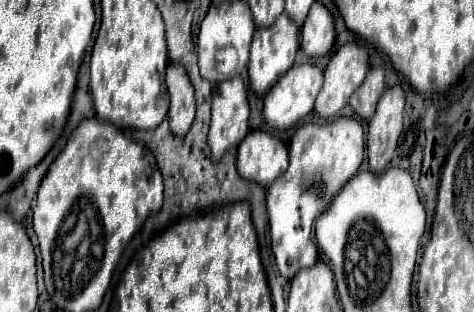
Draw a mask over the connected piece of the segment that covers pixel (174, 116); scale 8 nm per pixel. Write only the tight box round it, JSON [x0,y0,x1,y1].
[167,65,195,137]

